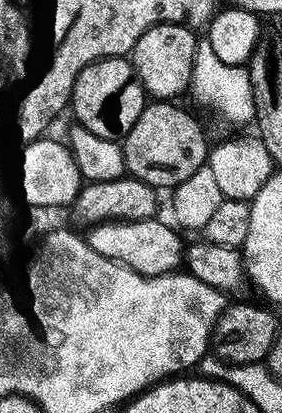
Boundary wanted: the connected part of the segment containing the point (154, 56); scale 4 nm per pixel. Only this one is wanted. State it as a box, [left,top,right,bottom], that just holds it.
[129,24,201,102]

